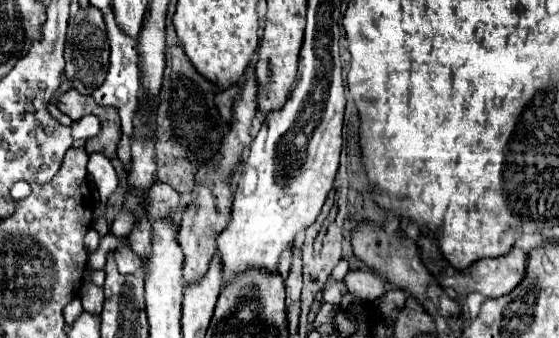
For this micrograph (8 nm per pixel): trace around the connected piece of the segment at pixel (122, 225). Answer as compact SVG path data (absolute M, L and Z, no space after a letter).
M122 210L113 220L111 224L111 232L117 237L128 235L135 223L135 216L127 211Z

